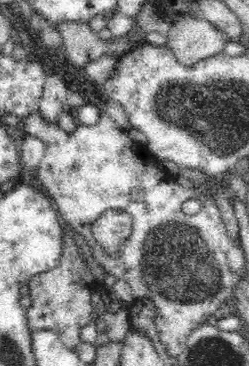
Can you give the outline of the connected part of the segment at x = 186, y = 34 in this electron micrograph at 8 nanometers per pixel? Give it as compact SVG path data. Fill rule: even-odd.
M180 17L174 24L170 23L167 34L167 46L186 66L214 57L216 53L225 53L226 42L226 34L202 17Z

